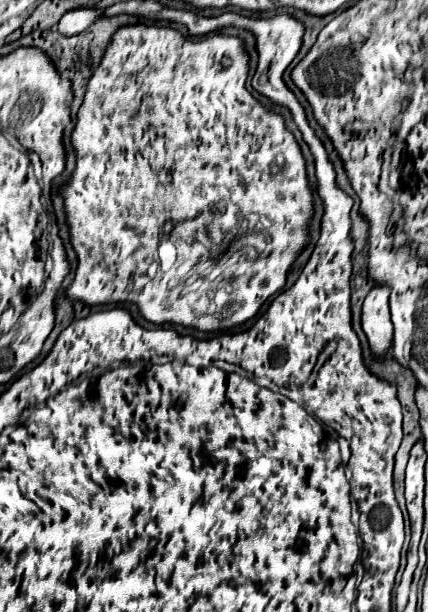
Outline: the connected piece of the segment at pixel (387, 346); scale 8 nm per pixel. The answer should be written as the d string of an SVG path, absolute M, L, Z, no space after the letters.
M373 288L369 296L363 302L363 332L369 338L369 346L375 358L383 360L387 350L391 350L393 342L393 322L391 322L391 312L389 312L389 288Z

